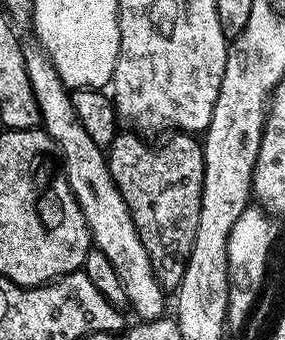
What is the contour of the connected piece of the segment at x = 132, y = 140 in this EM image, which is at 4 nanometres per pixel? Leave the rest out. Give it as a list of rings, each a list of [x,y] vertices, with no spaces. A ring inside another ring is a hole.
[[[118,131],[117,137],[109,143],[107,159],[111,178],[119,194],[123,194],[123,202],[127,202],[127,210],[135,222],[139,242],[143,242],[149,268],[153,271],[158,286],[166,290],[175,290],[179,282],[183,282],[185,263],[191,254],[191,246],[195,246],[195,230],[199,227],[199,206],[203,194],[205,150],[202,141],[196,135],[177,132],[170,136],[173,137],[162,148],[152,148],[141,141],[144,139],[136,131]]]

